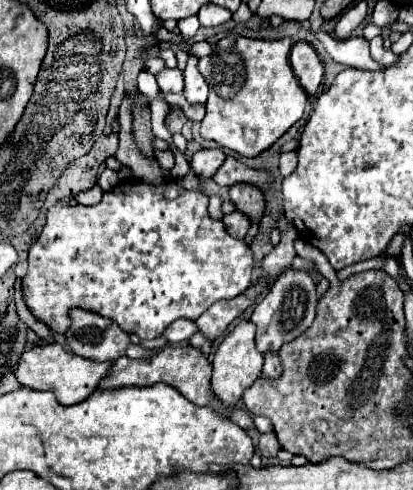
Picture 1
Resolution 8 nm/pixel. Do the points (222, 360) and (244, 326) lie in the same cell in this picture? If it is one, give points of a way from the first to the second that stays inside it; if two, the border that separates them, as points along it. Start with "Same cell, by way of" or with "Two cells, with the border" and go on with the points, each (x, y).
Same cell, by way of (231, 343)

